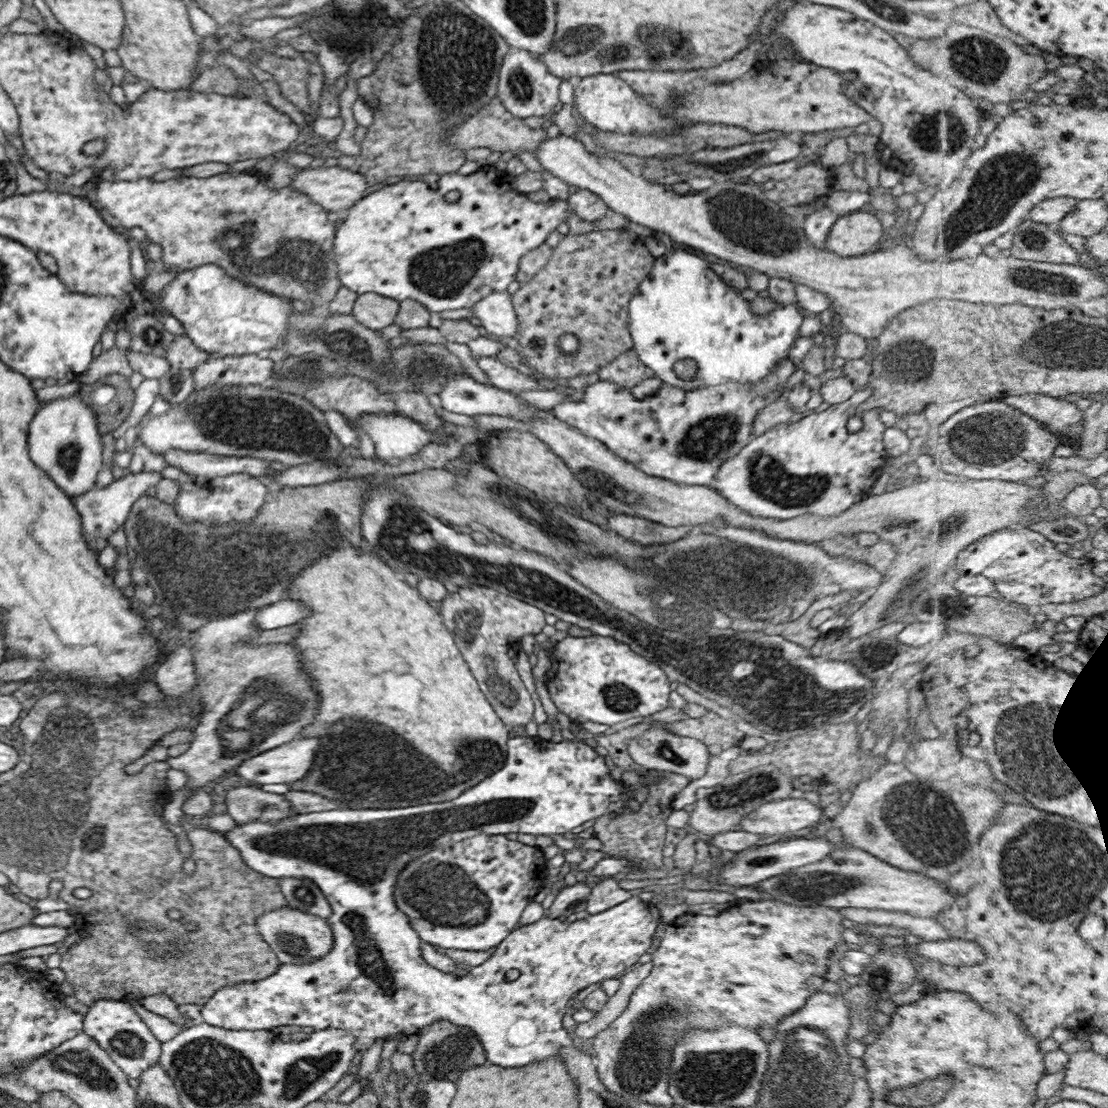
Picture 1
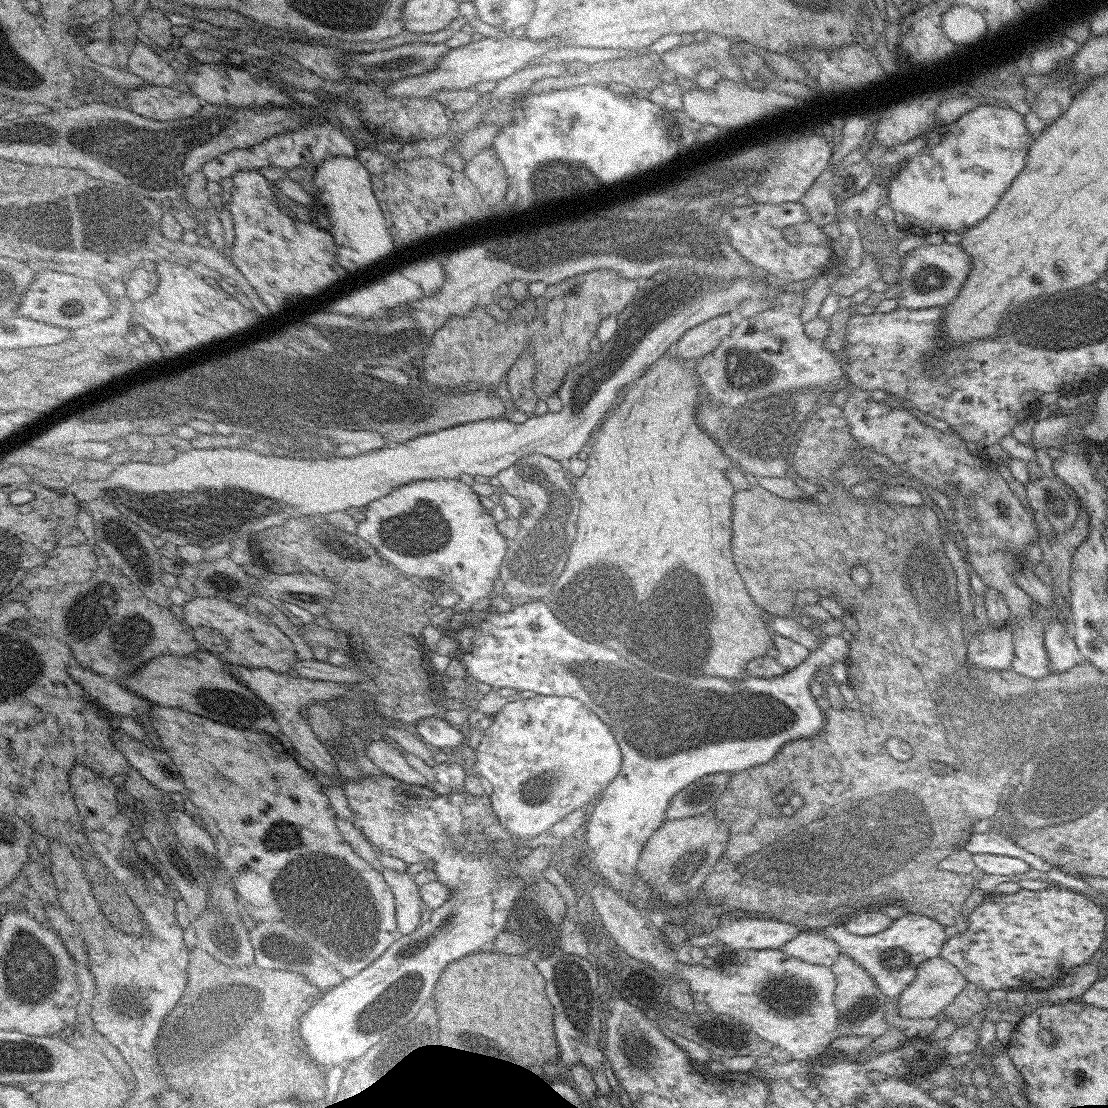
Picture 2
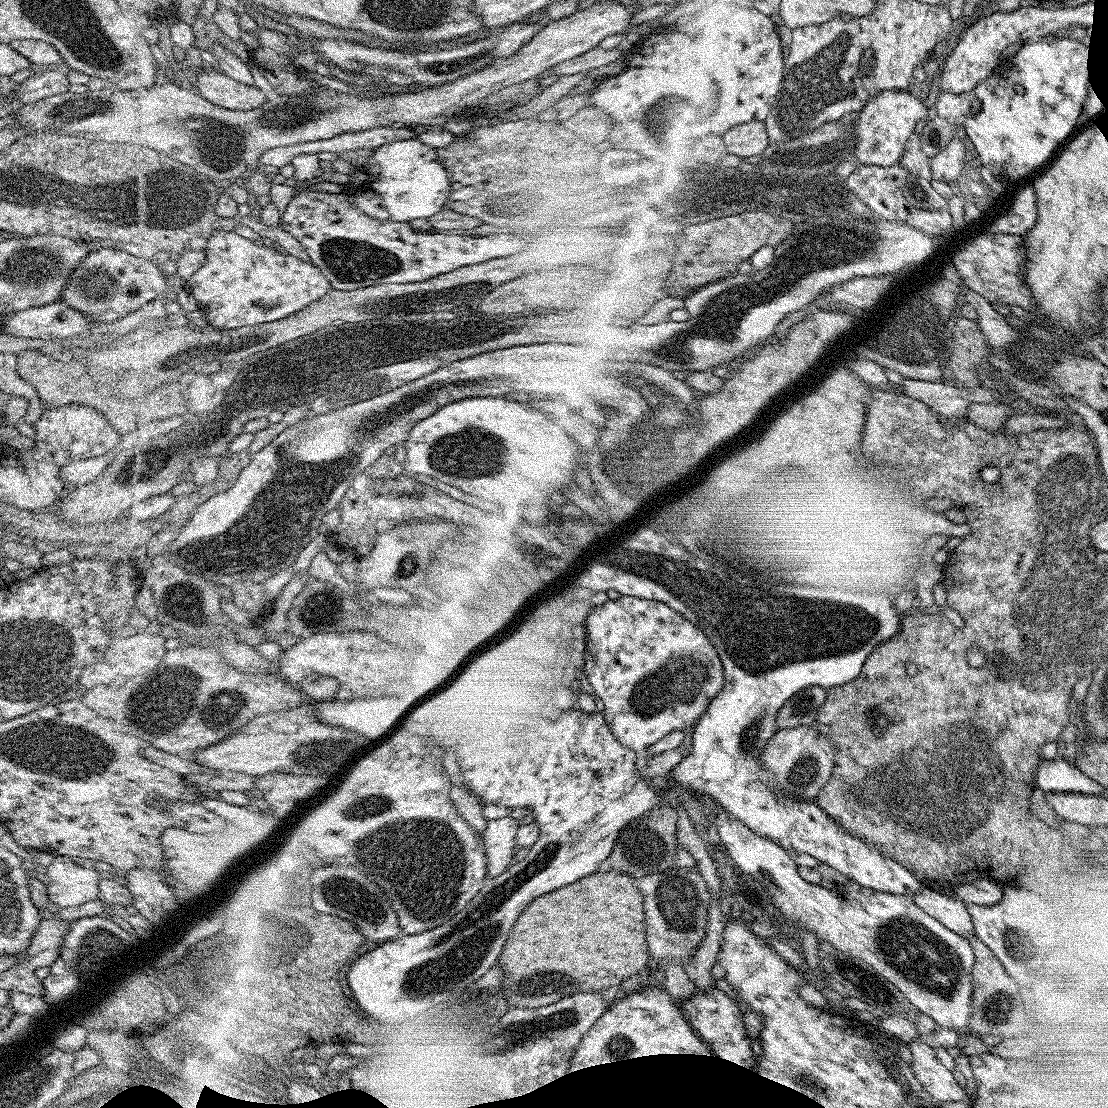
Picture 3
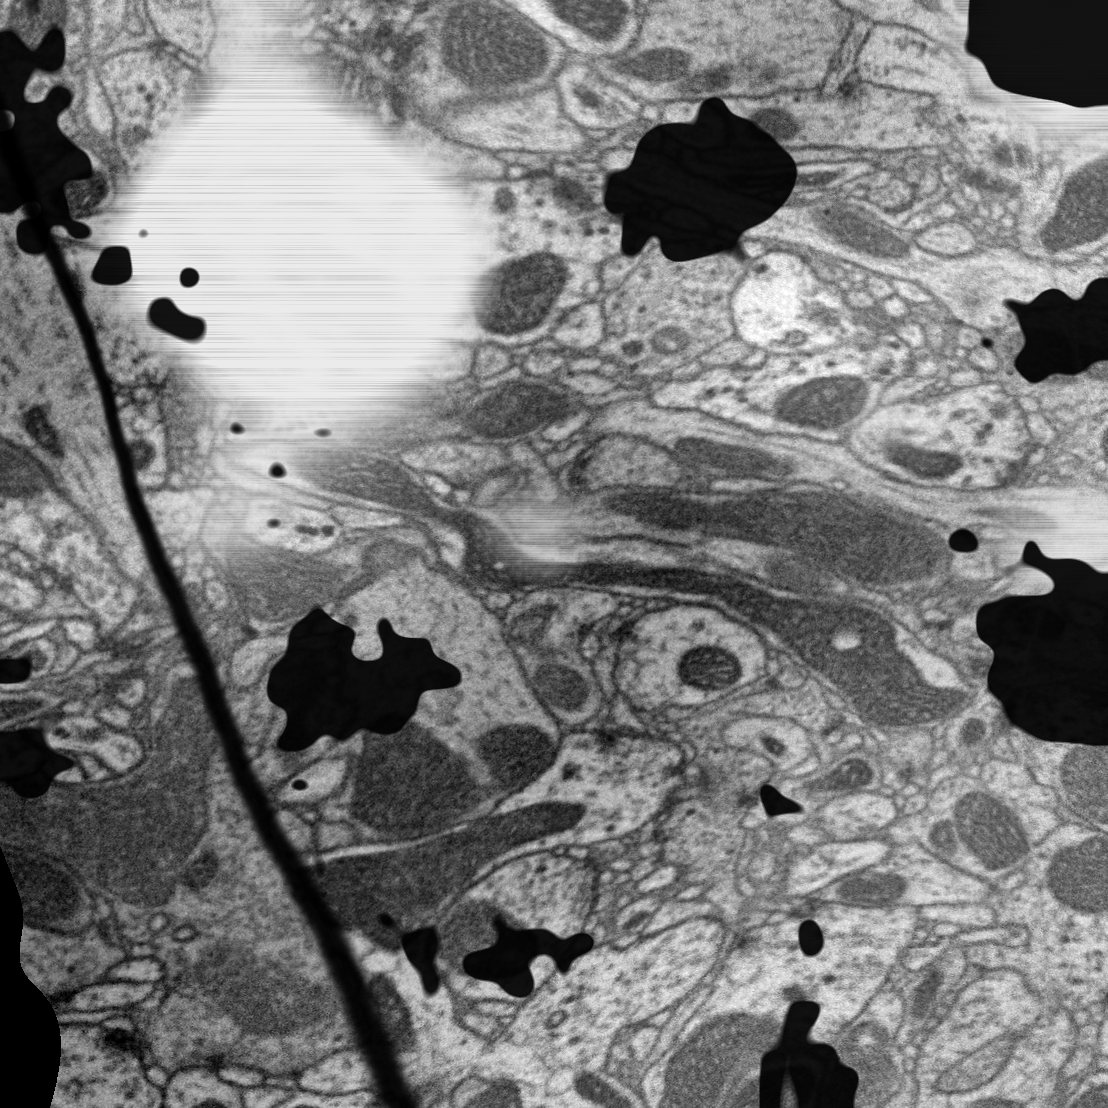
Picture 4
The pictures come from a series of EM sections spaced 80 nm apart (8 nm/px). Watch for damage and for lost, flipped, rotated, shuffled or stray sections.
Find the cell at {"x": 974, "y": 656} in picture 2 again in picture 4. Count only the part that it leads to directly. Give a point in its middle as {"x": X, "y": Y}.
{"x": 81, "y": 734}

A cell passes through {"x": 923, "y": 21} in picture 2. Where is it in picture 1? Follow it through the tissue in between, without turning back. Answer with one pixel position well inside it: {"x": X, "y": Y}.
{"x": 60, "y": 96}

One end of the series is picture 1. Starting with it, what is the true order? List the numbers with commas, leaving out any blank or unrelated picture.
1, 4, 3, 2

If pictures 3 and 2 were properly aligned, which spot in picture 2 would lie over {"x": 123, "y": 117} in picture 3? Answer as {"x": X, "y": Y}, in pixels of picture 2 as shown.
{"x": 47, "y": 143}

